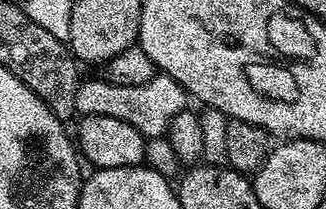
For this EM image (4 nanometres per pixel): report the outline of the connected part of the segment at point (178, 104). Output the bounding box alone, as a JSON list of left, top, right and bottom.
[75,72,187,138]

